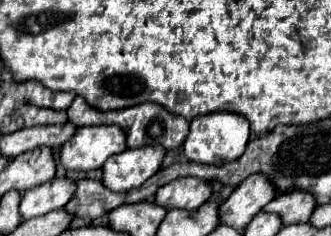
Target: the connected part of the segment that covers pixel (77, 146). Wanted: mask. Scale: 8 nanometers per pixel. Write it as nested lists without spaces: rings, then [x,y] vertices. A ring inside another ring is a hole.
[[[86,125],[76,131],[76,137],[64,143],[60,163],[70,171],[100,169],[110,155],[126,149],[124,129],[118,125]]]

